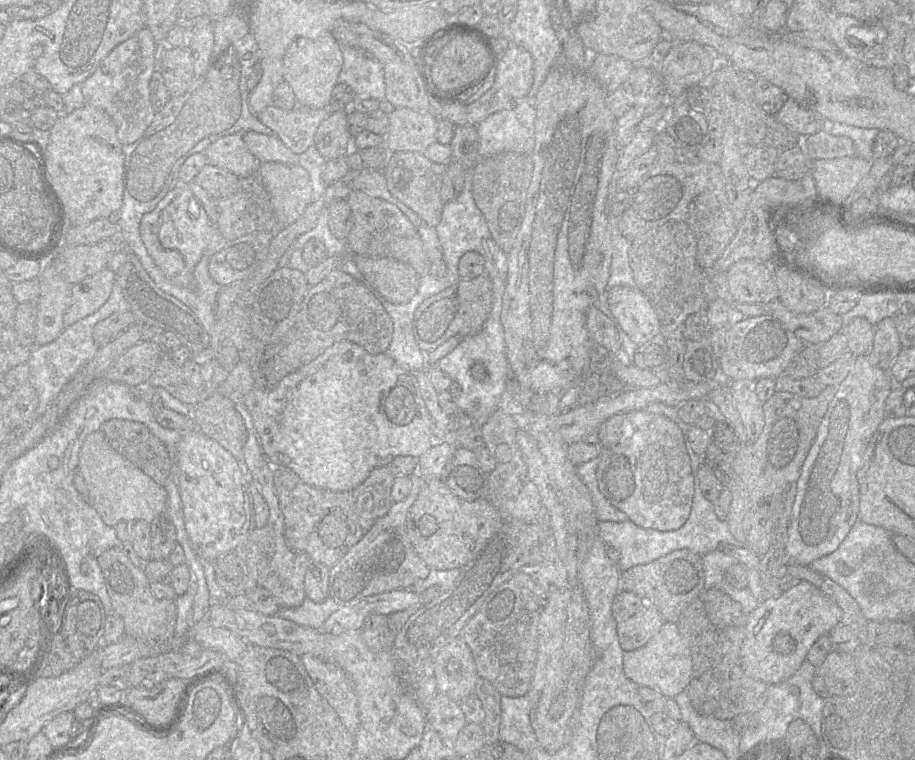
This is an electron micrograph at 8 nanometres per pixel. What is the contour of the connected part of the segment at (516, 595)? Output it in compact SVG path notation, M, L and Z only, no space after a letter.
M518 572L496 588L479 610L468 620L460 633L471 650L480 678L488 680L503 696L527 695L533 678L538 652L538 622L543 610L543 599L537 595L537 585L529 572Z

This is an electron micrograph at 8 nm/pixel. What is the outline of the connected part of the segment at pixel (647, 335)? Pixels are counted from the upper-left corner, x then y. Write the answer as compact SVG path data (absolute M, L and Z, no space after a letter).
M635 287L608 289L609 307L618 332L625 332L636 344L659 338L660 324L648 298Z

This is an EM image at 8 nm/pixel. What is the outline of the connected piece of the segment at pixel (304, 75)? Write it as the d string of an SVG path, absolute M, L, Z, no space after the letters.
M331 34L315 39L298 38L283 58L283 80L292 88L298 104L311 108L329 108L332 91L343 66L342 46Z

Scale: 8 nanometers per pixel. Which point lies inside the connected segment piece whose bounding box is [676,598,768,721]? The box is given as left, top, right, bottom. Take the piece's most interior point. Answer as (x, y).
(719, 687)

